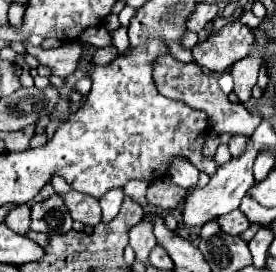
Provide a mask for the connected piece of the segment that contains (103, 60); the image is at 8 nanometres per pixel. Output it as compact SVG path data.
M111 46L111 48L97 48L95 54L93 54L93 62L105 66L105 64L109 64L115 56L117 56L117 48L113 48L113 46Z

